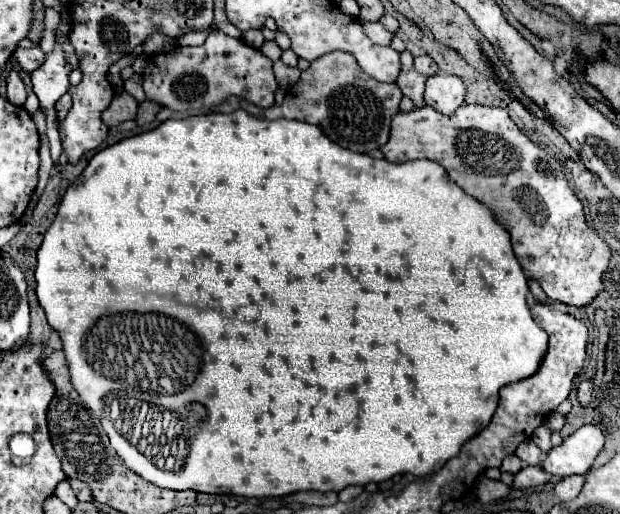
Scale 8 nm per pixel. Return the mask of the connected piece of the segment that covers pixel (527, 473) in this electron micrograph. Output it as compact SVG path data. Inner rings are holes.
M525 466L521 468L515 478L513 478L513 488L523 490L523 488L533 488L533 486L541 486L545 482L549 482L549 474L541 470L541 466Z

